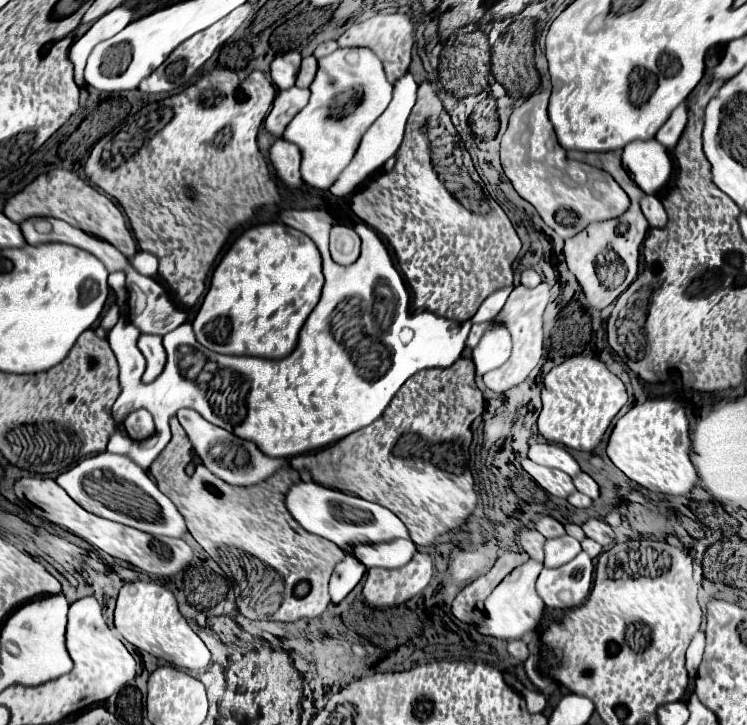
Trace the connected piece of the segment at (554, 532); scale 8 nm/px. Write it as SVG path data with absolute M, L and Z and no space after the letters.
M545 515L545 517L541 517L541 519L537 521L537 531L543 533L547 539L551 539L551 537L561 537L561 535L565 533L563 525L561 525L557 519L549 517L549 515Z

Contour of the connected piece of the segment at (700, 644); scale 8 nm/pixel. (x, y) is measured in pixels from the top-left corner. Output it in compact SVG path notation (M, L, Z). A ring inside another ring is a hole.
M699 631L693 637L693 641L691 641L689 649L687 649L687 663L685 663L685 667L687 667L687 673L691 679L694 679L697 675L697 669L699 669L701 657L703 657L703 649L705 649L705 635Z

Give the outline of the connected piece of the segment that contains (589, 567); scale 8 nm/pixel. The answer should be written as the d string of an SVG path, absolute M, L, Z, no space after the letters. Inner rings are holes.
M581 551L573 561L557 569L543 569L537 579L537 593L551 609L577 607L585 601L593 581L593 559ZM565 593L569 599L561 597Z

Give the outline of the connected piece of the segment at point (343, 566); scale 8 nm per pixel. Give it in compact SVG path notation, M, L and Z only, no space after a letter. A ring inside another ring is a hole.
M347 557L343 559L343 563L339 563L331 575L329 581L329 595L333 603L339 603L345 599L345 595L361 581L365 569L363 565L355 559L355 557Z

